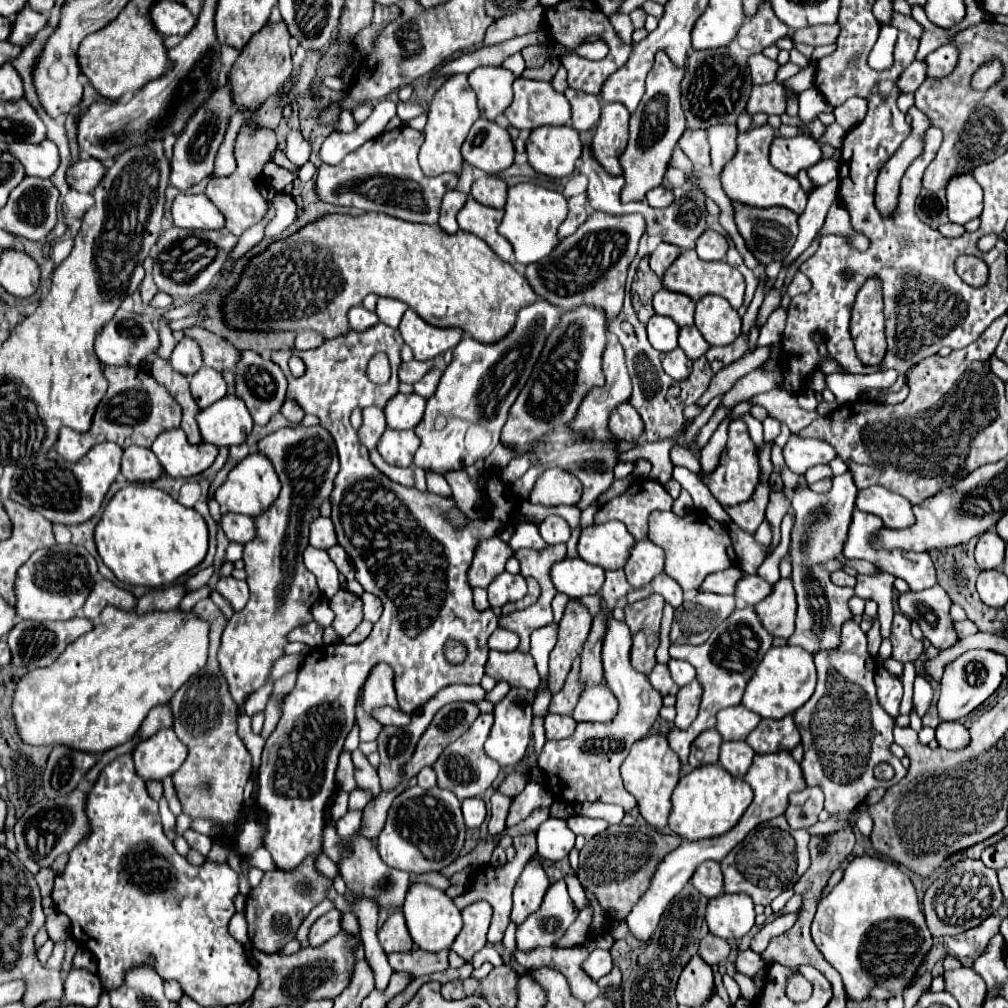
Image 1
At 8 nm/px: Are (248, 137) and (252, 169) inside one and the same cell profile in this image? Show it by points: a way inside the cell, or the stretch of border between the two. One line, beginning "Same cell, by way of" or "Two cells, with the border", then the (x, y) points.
Same cell, by way of (249, 153)

